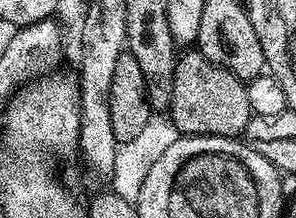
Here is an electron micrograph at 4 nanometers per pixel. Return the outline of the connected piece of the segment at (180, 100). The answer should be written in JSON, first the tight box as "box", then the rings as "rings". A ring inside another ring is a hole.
{"box":[168,49,253,139],"rings":[[[189,49],[186,55],[182,54],[177,60],[173,70],[173,88],[171,89],[171,105],[169,106],[168,118],[173,118],[173,123],[178,127],[182,136],[187,135],[210,135],[211,137],[227,137],[235,139],[244,136],[247,129],[247,121],[252,117],[253,110],[247,101],[247,86],[235,73],[207,61],[201,52]]]}

